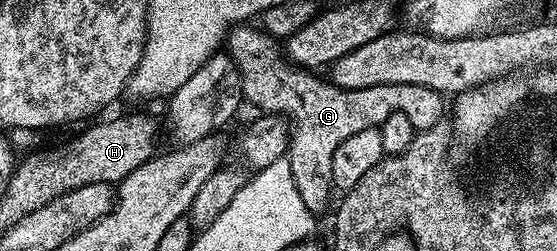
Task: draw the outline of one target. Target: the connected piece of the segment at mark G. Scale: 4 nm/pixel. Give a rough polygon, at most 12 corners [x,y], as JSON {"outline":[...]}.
{"outline":[[233,24],[244,101],[290,122],[292,187],[312,213],[334,151],[395,113],[418,131],[445,94],[410,83],[339,89],[263,28]]}

